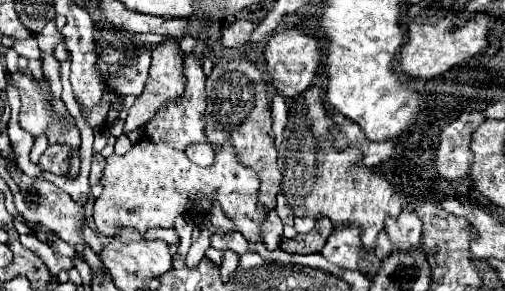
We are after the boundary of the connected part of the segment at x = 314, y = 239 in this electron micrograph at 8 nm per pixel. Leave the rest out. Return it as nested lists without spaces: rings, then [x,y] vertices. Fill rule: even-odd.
[[[317,219],[315,227],[309,233],[299,235],[297,239],[283,239],[279,247],[289,253],[301,253],[301,255],[319,253],[331,231],[333,231],[333,223],[329,223],[325,219]]]

